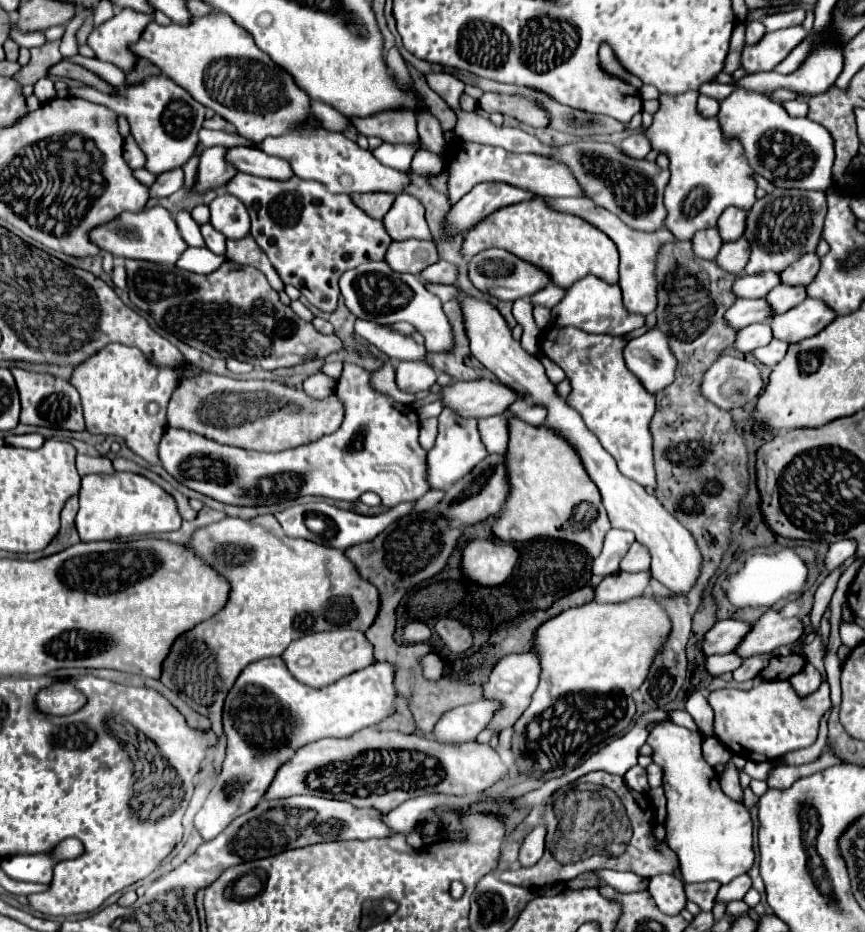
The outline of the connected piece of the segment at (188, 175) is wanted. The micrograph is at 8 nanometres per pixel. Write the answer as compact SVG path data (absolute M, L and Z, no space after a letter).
M193 156L193 158L183 166L183 170L185 170L185 188L187 188L187 190L191 190L191 186L195 184L197 164L199 164L199 158L197 158L197 156Z

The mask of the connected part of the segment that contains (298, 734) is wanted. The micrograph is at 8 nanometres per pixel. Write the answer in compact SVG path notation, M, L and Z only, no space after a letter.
M281 656L251 662L251 666L239 674L225 700L223 728L227 734L227 758L203 808L195 814L195 828L201 838L215 838L239 814L253 810L265 796L279 766L289 762L299 746L325 736L349 738L391 716L397 698L393 680L395 666L391 662L373 662L331 686L311 688L301 686L301 682L293 678Z

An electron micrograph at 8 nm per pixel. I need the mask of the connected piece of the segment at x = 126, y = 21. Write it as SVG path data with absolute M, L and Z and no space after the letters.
M123 8L111 20L97 26L91 32L87 44L95 50L99 60L113 62L123 72L127 72L133 68L135 62L135 56L129 52L129 44L137 42L137 38L151 20L151 14Z

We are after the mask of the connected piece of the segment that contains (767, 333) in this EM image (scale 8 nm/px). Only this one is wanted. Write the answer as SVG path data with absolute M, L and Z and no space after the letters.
M751 324L751 326L745 326L745 328L739 330L735 348L739 352L749 354L755 348L767 346L771 340L773 340L773 332L771 332L771 326L769 324Z

